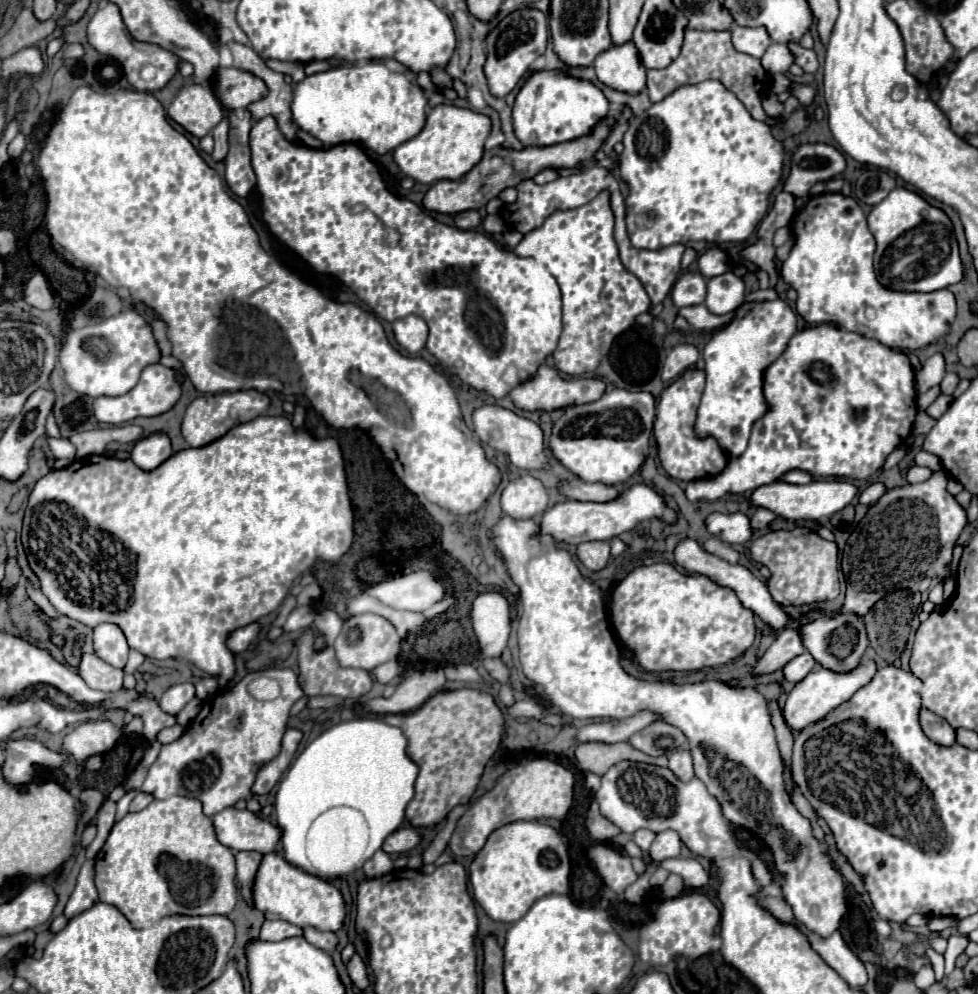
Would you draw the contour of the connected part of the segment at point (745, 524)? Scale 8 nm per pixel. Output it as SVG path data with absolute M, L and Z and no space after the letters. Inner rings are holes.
M710 514L706 518L706 528L712 536L726 544L744 544L752 538L754 530L750 526L748 516L736 514Z

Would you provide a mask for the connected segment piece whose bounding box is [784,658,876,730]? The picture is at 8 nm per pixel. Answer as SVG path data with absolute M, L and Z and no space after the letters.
M864 658L854 670L850 670L846 674L834 674L832 670L826 670L826 668L812 670L788 694L788 700L786 700L786 706L784 706L784 720L792 728L796 728L796 730L802 730L802 728L806 728L812 722L822 720L830 710L834 710L842 702L850 700L852 694L856 694L856 690L860 690L862 686L866 686L874 678L874 674L876 674L876 662L872 658Z

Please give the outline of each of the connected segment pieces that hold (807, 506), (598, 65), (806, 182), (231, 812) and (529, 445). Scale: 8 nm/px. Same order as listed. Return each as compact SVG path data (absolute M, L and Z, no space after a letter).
M812 480L810 484L798 486L798 484L786 484L786 482L772 482L766 486L760 486L752 494L752 504L772 510L774 514L788 518L788 520L814 520L820 524L822 518L832 518L836 512L846 508L854 496L858 494L858 488L844 480Z
M634 44L612 46L610 50L602 52L594 60L596 76L608 88L626 92L626 94L640 94L646 88L646 68L638 58L638 50Z
M802 144L792 156L790 176L784 190L792 196L808 196L816 182L828 182L844 172L844 156L830 144Z
M226 808L212 816L214 832L218 842L230 850L256 850L260 854L274 852L282 830L266 820L260 820L250 810Z
M480 406L472 412L474 428L478 438L510 456L510 462L520 470L536 470L536 468L548 468L544 458L544 434L540 426L528 418L522 418L514 414L512 410L506 410L502 406Z

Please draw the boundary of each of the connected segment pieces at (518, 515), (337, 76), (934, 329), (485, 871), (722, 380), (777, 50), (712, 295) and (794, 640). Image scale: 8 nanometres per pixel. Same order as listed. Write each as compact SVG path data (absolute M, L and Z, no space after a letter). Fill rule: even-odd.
M534 476L514 478L502 492L502 510L504 514L516 520L528 520L542 516L548 506L548 494L540 480Z
M379 60L310 74L294 84L290 104L292 122L326 146L358 144L376 154L386 154L414 138L426 122L424 108L424 90Z
M822 194L810 198L808 204L796 212L792 220L792 230L796 244L780 268L780 276L786 284L794 286L798 292L796 310L808 324L834 324L838 328L858 332L866 338L874 338L880 344L896 350L914 352L924 348L942 336L946 336L950 324L956 316L956 300L950 290L936 290L930 294L920 292L894 292L878 284L872 258L874 258L874 236L866 226L866 216L856 200L842 194Z
M512 822L490 834L470 864L470 882L478 904L496 922L512 924L546 894L570 890L570 856L561 834L542 822Z
M784 300L746 302L736 310L728 326L714 332L704 348L706 386L694 422L698 438L712 436L728 458L736 458L746 450L752 424L770 410L770 404L762 398L762 374L780 358L794 332L796 314Z
M772 44L762 56L762 66L770 76L788 74L788 68L792 64L794 64L794 54L790 54L790 48L786 44Z
M732 272L708 280L706 308L712 314L732 312L742 304L742 300L744 300L744 282Z
M790 626L774 640L774 644L768 648L768 652L756 662L754 672L770 674L778 668L784 668L786 662L790 662L792 658L796 658L802 652L806 652L806 648L802 646L800 630L798 630L798 626Z

